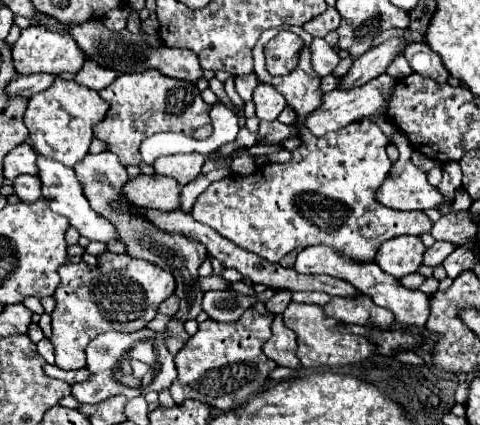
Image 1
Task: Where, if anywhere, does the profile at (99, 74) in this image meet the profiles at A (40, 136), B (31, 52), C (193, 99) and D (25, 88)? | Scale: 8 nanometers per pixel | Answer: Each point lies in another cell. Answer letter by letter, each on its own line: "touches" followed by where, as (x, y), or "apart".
A: touches (83, 84)
B: touches (80, 69)
C: touches (109, 84)
D: apart

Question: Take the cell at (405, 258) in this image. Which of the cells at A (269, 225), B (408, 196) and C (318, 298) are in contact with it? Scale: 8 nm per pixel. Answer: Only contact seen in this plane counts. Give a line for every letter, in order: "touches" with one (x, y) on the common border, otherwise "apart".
A: touches (390, 239)
B: apart
C: apart

